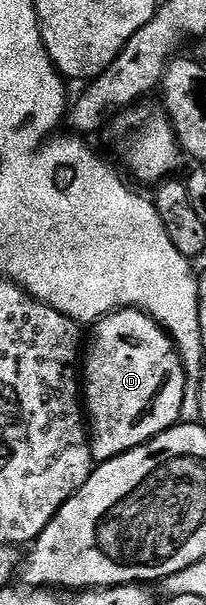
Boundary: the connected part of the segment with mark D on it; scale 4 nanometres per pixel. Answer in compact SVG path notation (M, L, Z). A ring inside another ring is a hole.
M129 309L115 310L112 314L107 314L94 323L92 334L89 334L89 341L85 346L85 357L81 362L81 398L85 403L86 413L89 415L89 437L91 439L91 457L96 463L108 462L133 448L143 446L149 440L153 440L158 434L164 434L180 421L183 412L183 401L187 398L187 369L183 367L183 357L175 347L175 341L163 327L158 326L151 319L145 310Z

